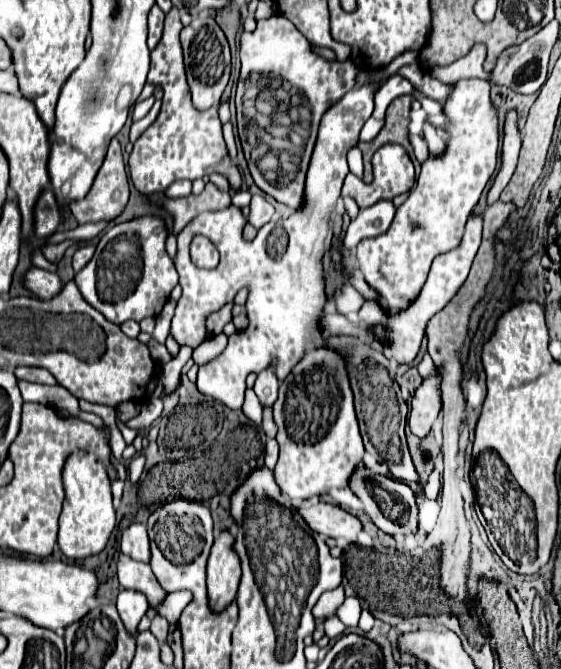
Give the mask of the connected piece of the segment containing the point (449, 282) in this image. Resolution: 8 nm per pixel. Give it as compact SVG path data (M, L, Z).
M471 215L469 221L467 221L467 227L465 227L465 235L463 235L463 241L457 249L449 251L449 253L443 253L443 255L437 255L433 259L433 265L431 265L431 271L429 271L429 277L417 297L417 301L413 301L413 305L393 317L389 317L389 329L391 329L391 353L395 357L399 357L403 363L409 363L415 359L417 351L419 351L419 345L421 345L421 339L425 335L425 325L427 321L439 311L443 309L451 299L453 295L461 289L461 285L465 283L467 279L467 273L469 273L469 267L473 263L473 257L479 249L479 243L481 243L481 227L483 227L483 215Z

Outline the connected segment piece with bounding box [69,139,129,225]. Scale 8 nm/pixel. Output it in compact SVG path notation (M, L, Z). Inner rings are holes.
M113 139L109 145L109 151L107 151L107 157L105 157L89 193L79 201L71 201L69 209L81 225L113 221L115 217L119 217L123 213L127 199L129 199L129 185L127 185L127 173L125 173L125 163L123 163L123 155L121 155L121 145L117 139Z

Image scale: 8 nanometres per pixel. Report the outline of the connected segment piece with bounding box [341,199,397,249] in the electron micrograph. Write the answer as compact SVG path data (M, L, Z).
M381 199L375 205L361 209L343 235L343 241L341 241L343 247L355 249L361 239L377 237L377 235L385 233L395 217L395 211L397 211L397 207L393 205L393 201L387 201L387 199Z

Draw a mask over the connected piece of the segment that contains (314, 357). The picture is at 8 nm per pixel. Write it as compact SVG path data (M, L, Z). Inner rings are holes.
M327 349L309 351L281 383L281 395L285 395L285 399L273 411L281 449L275 479L281 491L295 503L303 503L305 499L329 493L329 489L349 487L353 471L363 463L365 449L353 411L353 393L349 389L345 361ZM319 427L329 427L321 441Z

